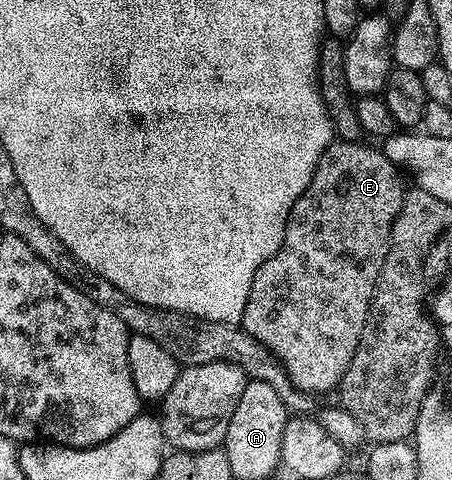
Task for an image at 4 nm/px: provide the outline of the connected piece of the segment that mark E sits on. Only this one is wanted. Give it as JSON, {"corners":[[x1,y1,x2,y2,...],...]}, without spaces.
{"corners":[[334,141,329,144,329,148,323,153,315,173,311,177,311,185,295,201,295,205,289,214,289,220,285,226,285,236,283,245,255,273,251,281,251,293,247,297,247,305,243,309,243,317,240,321,240,328,246,331,251,337,255,337,269,351,269,354,281,364,290,382,297,387,298,391,314,393,313,391,329,391,338,386,341,378,345,376,345,371,351,365,351,357,355,357,355,349,359,345,359,337,363,333,363,325,369,316,369,302,373,299,373,290,377,288,377,278,383,269,383,261,387,257,389,248,389,238,395,217,405,200,407,190,406,184,401,184,402,172,399,168,384,156,381,149,376,146,368,147,365,141,346,143,344,141]]}

